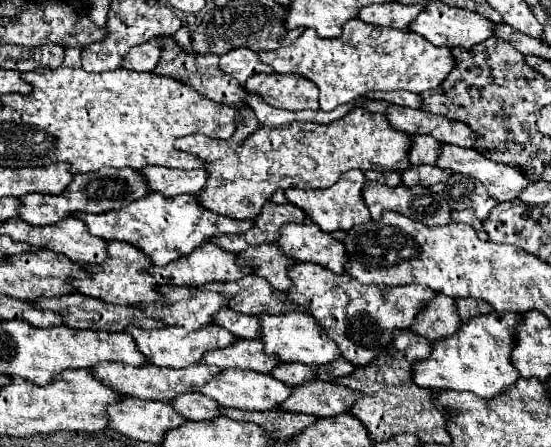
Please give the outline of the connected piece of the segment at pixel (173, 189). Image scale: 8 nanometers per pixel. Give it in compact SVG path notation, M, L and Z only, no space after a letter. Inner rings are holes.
M150 165L144 169L138 169L138 173L150 183L152 191L158 191L166 197L172 195L196 195L206 185L206 169L192 169L192 171L180 171L180 169L168 169Z

